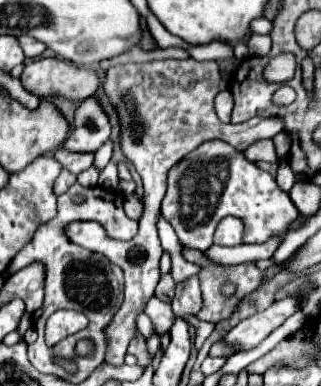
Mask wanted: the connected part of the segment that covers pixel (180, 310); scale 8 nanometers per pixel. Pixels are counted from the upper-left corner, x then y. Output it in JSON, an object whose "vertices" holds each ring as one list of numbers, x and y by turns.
{"vertices":[[198,276,186,278,184,282,176,284,176,296,172,300,172,310,176,316,186,316,186,314,198,314,202,308,202,296,200,296,200,284]]}

